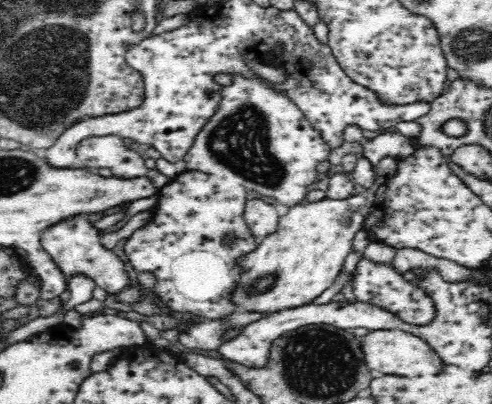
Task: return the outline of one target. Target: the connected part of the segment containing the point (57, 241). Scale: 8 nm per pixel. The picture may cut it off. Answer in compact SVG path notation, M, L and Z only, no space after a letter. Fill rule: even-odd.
M78 215L78 218L74 216L46 228L41 232L40 240L44 250L52 256L68 281L72 274L85 274L108 294L118 294L129 283L126 266L120 257L101 243L100 235L86 216Z

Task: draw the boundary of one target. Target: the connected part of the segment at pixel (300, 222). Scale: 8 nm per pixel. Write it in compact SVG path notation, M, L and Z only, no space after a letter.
M384 156L378 163L378 177L370 188L363 192L350 195L348 198L336 200L323 198L316 202L303 202L289 207L288 212L280 216L279 223L272 234L267 235L251 253L248 253L240 262L241 276L231 293L231 300L238 306L238 310L246 312L276 312L288 308L302 307L313 298L322 294L326 288L334 284L336 277L342 271L342 264L350 251L352 240L356 232L362 230L365 217L373 209L374 196L378 187L386 178L392 178L396 174L396 159L392 156Z

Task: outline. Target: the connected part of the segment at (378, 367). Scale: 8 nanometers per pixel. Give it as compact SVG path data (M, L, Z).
M370 331L362 338L361 346L364 361L368 369L382 374L394 374L394 376L424 376L424 374L440 374L444 370L444 362L438 353L430 347L422 337L401 331Z

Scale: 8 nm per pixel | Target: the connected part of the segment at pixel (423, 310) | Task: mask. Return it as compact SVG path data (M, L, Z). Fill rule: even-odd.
M365 257L357 262L357 267L353 274L352 292L355 300L369 302L376 306L381 306L388 312L397 314L408 324L428 324L434 320L434 303L432 299L424 293L424 289L412 285L410 281L404 280L401 273L396 273L389 264L376 264Z

